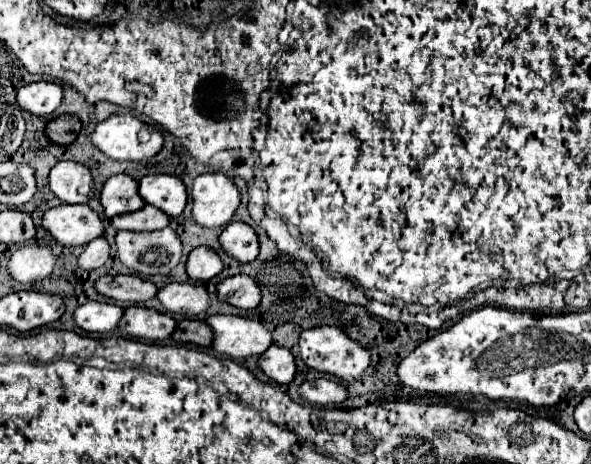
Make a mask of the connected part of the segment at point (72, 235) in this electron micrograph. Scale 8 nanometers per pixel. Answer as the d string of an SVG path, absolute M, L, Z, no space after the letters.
M60 204L50 208L42 224L64 246L86 246L104 234L102 218L86 204Z

